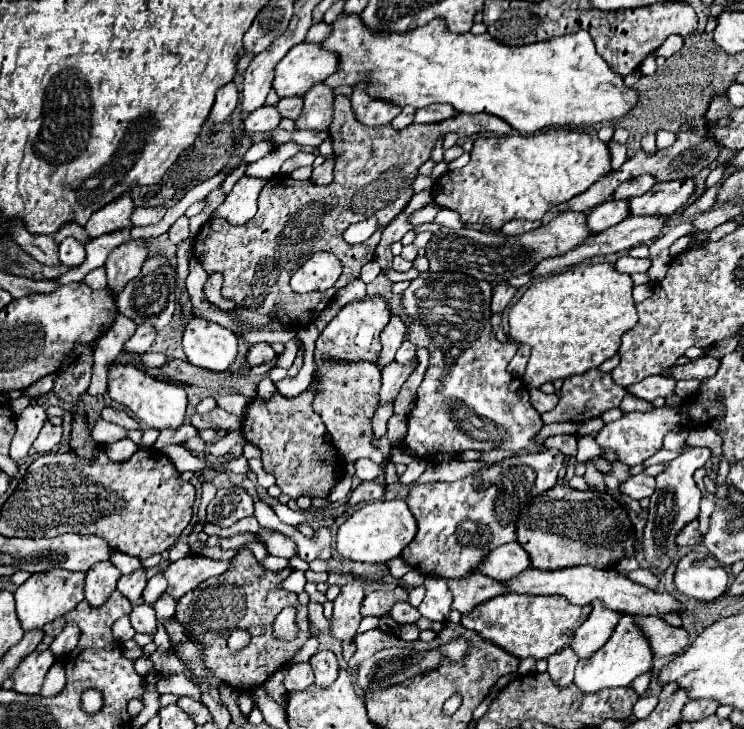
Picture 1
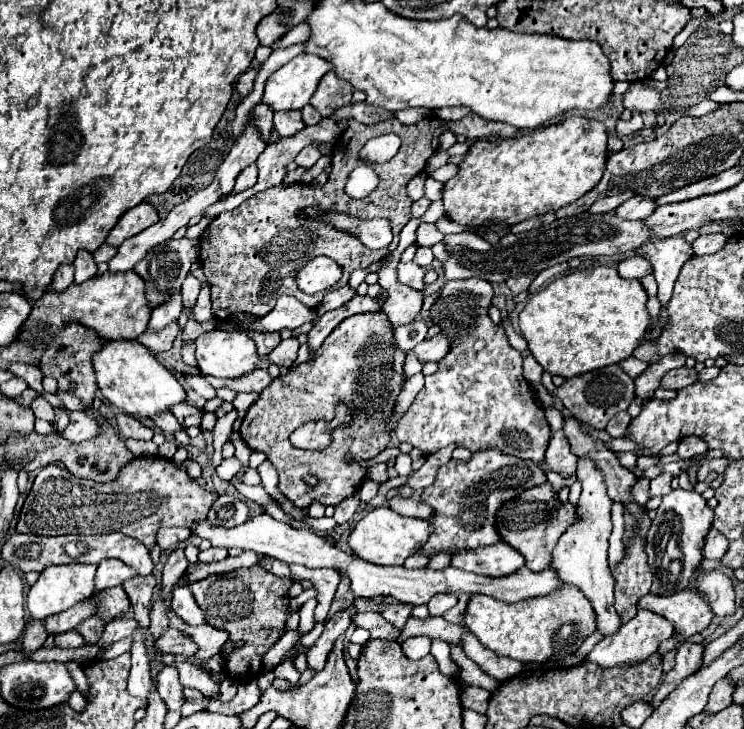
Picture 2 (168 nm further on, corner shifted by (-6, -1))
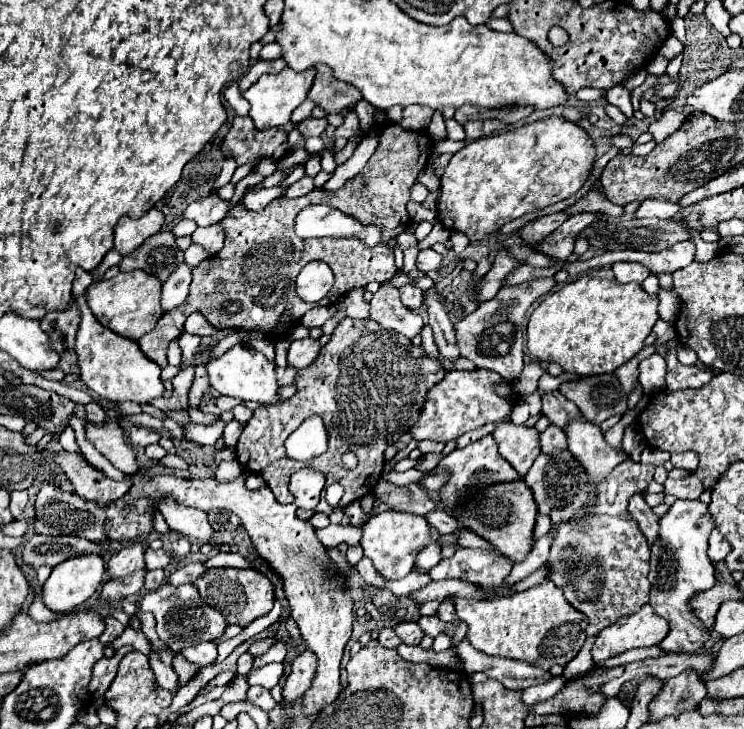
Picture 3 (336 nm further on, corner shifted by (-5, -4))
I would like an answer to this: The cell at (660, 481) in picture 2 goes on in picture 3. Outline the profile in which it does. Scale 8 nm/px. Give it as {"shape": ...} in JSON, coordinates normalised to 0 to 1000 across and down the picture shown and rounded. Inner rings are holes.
{"shape":[[[929,649],[923,657],[897,657],[894,676],[907,679],[910,684],[940,684],[945,676],[945,663]]]}

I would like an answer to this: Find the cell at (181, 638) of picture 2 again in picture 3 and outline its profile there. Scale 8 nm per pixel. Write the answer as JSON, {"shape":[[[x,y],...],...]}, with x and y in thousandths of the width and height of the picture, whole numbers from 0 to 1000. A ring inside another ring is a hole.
{"shape":[[[267,882],[243,893],[249,904],[265,912],[286,912],[292,904],[292,885],[289,882]]]}

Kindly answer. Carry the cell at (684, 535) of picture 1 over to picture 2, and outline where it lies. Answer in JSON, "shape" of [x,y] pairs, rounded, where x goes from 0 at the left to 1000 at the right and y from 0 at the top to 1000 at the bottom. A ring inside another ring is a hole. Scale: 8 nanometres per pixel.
{"shape":[[[954,724],[954,730],[949,733],[949,741],[946,741],[946,749],[944,749],[946,765],[957,765],[957,768],[970,765],[976,757],[976,749],[978,749],[976,738],[965,727]]]}

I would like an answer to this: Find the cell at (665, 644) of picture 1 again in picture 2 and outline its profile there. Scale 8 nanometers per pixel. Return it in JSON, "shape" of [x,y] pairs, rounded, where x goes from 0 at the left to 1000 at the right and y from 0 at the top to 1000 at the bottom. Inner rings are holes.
{"shape":[[[927,878],[914,881],[914,892],[909,892],[909,914],[906,914],[903,925],[895,927],[892,936],[884,941],[882,955],[876,960],[879,968],[884,968],[919,930],[925,930],[927,925],[933,925],[941,916],[944,894],[946,894],[944,883],[935,883],[935,881],[927,881]]]}

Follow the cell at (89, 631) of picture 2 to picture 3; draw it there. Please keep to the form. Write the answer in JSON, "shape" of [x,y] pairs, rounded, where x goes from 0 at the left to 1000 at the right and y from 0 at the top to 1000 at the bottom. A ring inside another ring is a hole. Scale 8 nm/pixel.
{"shape":[[[141,846],[141,857],[144,857],[144,863],[138,866],[138,871],[133,874],[133,879],[136,879],[136,885],[149,885],[165,866],[168,866],[168,857],[163,857],[157,849],[152,849],[152,846]]]}

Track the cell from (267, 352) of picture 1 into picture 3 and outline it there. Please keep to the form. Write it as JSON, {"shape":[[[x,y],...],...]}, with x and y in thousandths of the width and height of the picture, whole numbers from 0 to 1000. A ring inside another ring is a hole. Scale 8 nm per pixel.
{"shape":[[[418,462],[405,465],[405,468],[394,468],[388,476],[388,484],[386,484],[386,498],[399,506],[415,503],[415,498],[421,498],[426,492],[429,481],[431,481],[431,471]]]}

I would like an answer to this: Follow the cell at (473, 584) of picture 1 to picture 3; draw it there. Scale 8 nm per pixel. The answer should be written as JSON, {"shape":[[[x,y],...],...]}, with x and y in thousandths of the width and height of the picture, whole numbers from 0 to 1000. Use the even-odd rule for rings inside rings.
{"shape":[[[566,846],[563,857],[577,874],[587,874],[590,868],[595,868],[601,863],[601,857],[595,852],[590,852],[587,846]]]}

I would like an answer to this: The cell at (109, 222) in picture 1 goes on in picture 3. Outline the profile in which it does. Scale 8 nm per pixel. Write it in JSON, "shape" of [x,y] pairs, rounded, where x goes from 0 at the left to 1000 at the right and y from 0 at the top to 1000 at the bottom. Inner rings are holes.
{"shape":[[[203,287],[190,300],[173,300],[163,298],[155,311],[155,344],[163,350],[173,350],[179,342],[184,342],[195,328],[214,320],[219,311],[219,292],[214,287]]]}

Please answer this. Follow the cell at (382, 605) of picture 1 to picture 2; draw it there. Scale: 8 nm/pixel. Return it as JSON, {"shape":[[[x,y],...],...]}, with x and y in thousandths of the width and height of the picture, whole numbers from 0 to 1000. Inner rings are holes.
{"shape":[[[522,829],[522,831],[516,834],[513,845],[516,845],[524,856],[530,856],[532,861],[540,861],[540,859],[546,856],[548,845],[554,842],[554,834],[556,834],[556,831],[551,831],[551,829]]]}

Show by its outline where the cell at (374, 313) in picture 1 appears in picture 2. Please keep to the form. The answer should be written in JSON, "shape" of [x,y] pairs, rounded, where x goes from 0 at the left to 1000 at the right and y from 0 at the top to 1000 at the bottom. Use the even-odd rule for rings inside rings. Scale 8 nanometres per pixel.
{"shape":[[[476,431],[457,442],[435,466],[419,502],[403,499],[349,538],[349,546],[333,560],[325,576],[323,598],[339,617],[360,626],[366,639],[374,645],[376,675],[401,697],[411,697],[419,686],[430,686],[435,694],[452,694],[487,667],[492,645],[484,639],[484,631],[503,628],[524,606],[516,579],[527,565],[535,538],[540,535],[540,508],[543,483],[535,480],[530,469],[519,431]],[[457,549],[476,568],[473,584],[449,587],[438,617],[406,617],[392,612],[390,595],[401,584],[419,576],[444,579],[449,573],[449,554]],[[465,628],[473,634],[468,636]],[[411,653],[427,656],[427,664],[411,664]]]}

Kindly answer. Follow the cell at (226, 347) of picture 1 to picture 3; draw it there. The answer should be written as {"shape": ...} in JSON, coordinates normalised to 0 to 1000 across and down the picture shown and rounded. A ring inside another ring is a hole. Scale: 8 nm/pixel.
{"shape":[[[316,473],[300,490],[284,492],[278,498],[278,509],[281,509],[284,531],[297,542],[319,545],[327,550],[343,550],[348,556],[375,553],[375,525],[370,517],[370,495],[356,492],[356,487],[351,487],[348,481],[337,476]]]}

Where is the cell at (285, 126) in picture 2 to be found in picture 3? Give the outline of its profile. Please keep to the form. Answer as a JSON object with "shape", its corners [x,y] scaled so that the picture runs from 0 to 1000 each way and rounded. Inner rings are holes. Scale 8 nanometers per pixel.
{"shape":[[[415,160],[415,163],[405,166],[405,169],[399,169],[397,177],[402,177],[402,182],[407,188],[429,188],[440,177],[440,171],[442,171],[440,163],[421,163],[421,160]]]}

